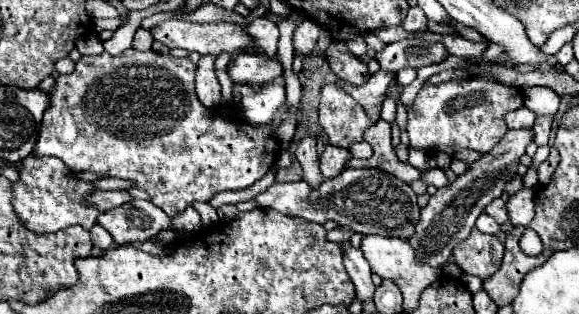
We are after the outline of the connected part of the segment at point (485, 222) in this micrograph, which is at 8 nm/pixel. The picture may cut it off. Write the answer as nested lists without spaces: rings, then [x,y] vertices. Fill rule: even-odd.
[[[485,213],[479,215],[475,227],[477,227],[479,231],[483,231],[483,233],[491,233],[491,235],[497,235],[497,233],[499,233],[499,225],[495,223],[495,219],[489,217],[489,215],[485,215]]]

